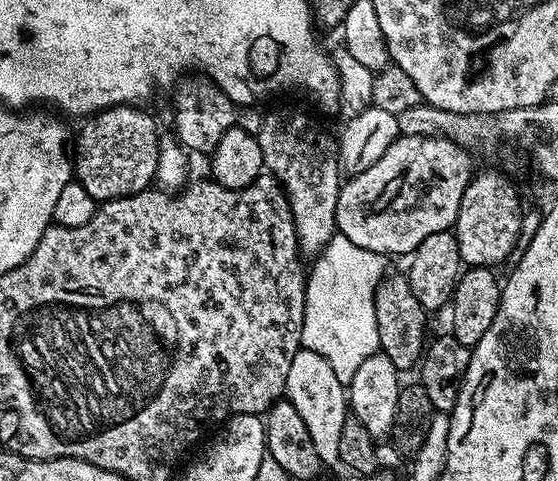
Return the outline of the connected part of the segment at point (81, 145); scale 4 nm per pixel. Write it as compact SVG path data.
M115 105L113 108L100 110L80 124L82 127L76 139L74 136L71 149L72 174L97 203L140 193L141 190L150 188L155 179L160 134L156 121L143 111L145 110L136 106Z

